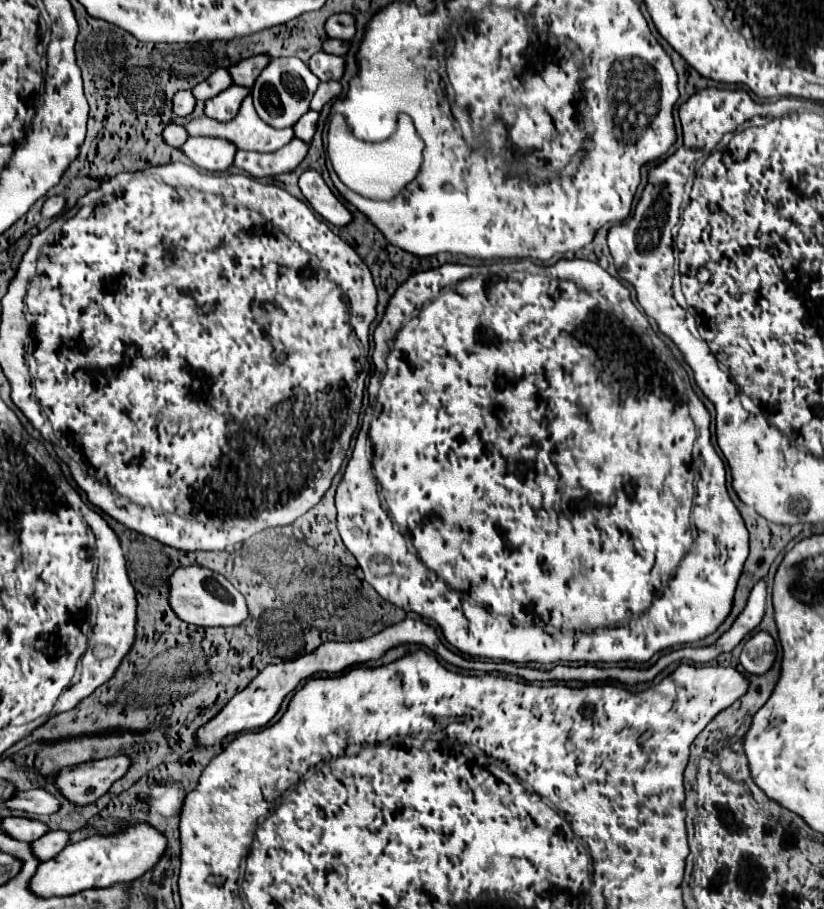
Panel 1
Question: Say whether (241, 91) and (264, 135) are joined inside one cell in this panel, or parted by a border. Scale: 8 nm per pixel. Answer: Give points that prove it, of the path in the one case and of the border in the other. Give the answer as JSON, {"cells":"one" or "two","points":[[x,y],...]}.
{"cells":"two","points":[[205,115],[220,122],[229,122],[237,116],[241,103],[247,97],[251,97]]}

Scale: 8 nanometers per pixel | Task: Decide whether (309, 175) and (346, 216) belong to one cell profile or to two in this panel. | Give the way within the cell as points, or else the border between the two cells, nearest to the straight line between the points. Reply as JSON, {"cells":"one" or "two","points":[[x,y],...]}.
{"cells":"one","points":[[309,191]]}

